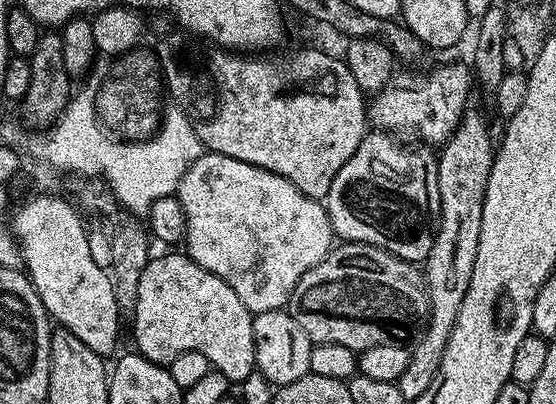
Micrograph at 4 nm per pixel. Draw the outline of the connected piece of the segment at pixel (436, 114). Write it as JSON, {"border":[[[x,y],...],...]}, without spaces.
{"border":[[[439,66],[427,75],[407,74],[400,77],[397,84],[386,86],[380,94],[374,95],[369,102],[369,118],[380,131],[396,136],[408,134],[408,139],[418,140],[432,147],[442,147],[449,141],[453,132],[463,119],[464,110],[468,109],[467,97],[471,94],[473,74],[463,66]]]}

